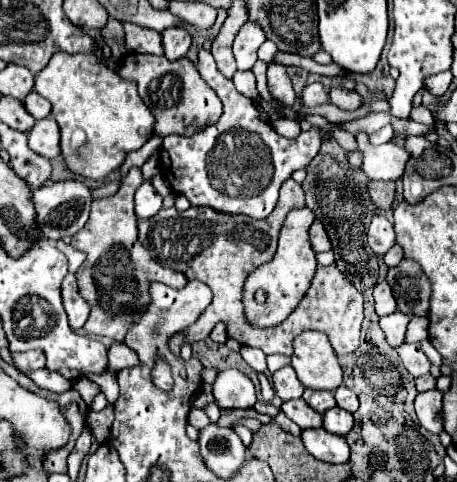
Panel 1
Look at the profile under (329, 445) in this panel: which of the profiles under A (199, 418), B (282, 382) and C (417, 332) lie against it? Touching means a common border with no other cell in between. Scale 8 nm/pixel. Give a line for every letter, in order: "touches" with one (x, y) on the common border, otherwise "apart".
A: apart
B: apart
C: apart

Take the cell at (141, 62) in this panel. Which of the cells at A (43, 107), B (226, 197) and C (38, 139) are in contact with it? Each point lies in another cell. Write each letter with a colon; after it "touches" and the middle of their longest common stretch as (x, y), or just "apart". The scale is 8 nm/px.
A: apart
B: touches (217, 97)
C: touches (141, 98)

